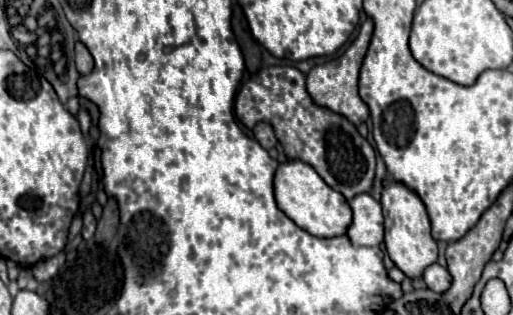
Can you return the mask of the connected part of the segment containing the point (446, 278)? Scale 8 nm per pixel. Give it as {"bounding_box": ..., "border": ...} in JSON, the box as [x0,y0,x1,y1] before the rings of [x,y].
{"bounding_box":[423,263,453,293],"border":[[[435,263],[435,265],[429,265],[429,267],[425,269],[423,281],[425,281],[427,287],[429,287],[431,291],[435,291],[435,293],[445,293],[445,291],[449,291],[449,287],[451,287],[451,283],[453,283],[449,271],[447,271],[445,267],[437,265],[437,263]]]}

